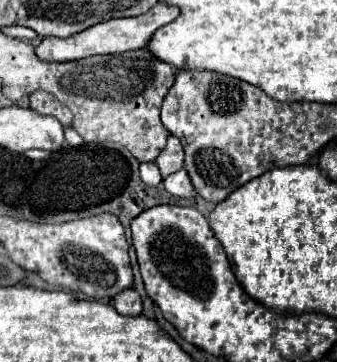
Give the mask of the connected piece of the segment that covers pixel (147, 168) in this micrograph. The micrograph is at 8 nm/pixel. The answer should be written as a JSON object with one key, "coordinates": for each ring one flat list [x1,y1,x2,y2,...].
{"coordinates":[[153,162,141,164,141,180,147,186,157,186,161,182,161,174,159,174,159,170,157,170,157,166]]}

